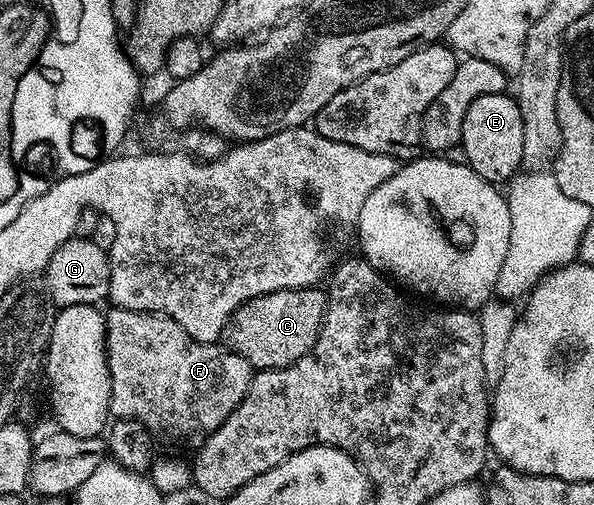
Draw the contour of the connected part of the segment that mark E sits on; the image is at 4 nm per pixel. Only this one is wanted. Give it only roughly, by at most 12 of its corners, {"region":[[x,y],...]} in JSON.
{"region":[[516,96],[475,99],[459,149],[475,175],[508,182],[523,165]]}

